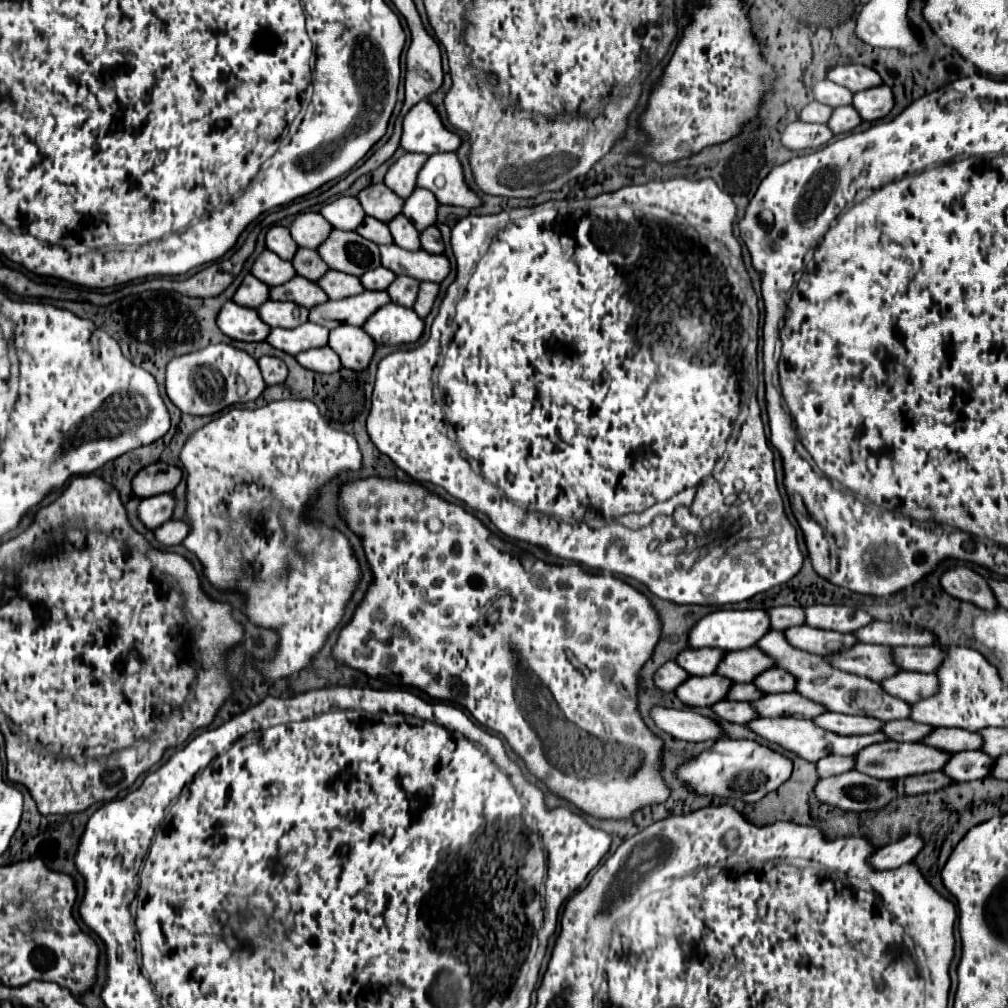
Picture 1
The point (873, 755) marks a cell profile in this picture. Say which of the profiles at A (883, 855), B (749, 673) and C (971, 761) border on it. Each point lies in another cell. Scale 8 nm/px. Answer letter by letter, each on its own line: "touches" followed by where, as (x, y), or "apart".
A: apart
B: apart
C: touches (944, 762)

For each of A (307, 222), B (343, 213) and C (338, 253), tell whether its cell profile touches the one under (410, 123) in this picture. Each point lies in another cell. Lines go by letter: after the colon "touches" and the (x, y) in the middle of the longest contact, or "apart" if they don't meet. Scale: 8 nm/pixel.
A: apart
B: apart
C: apart

